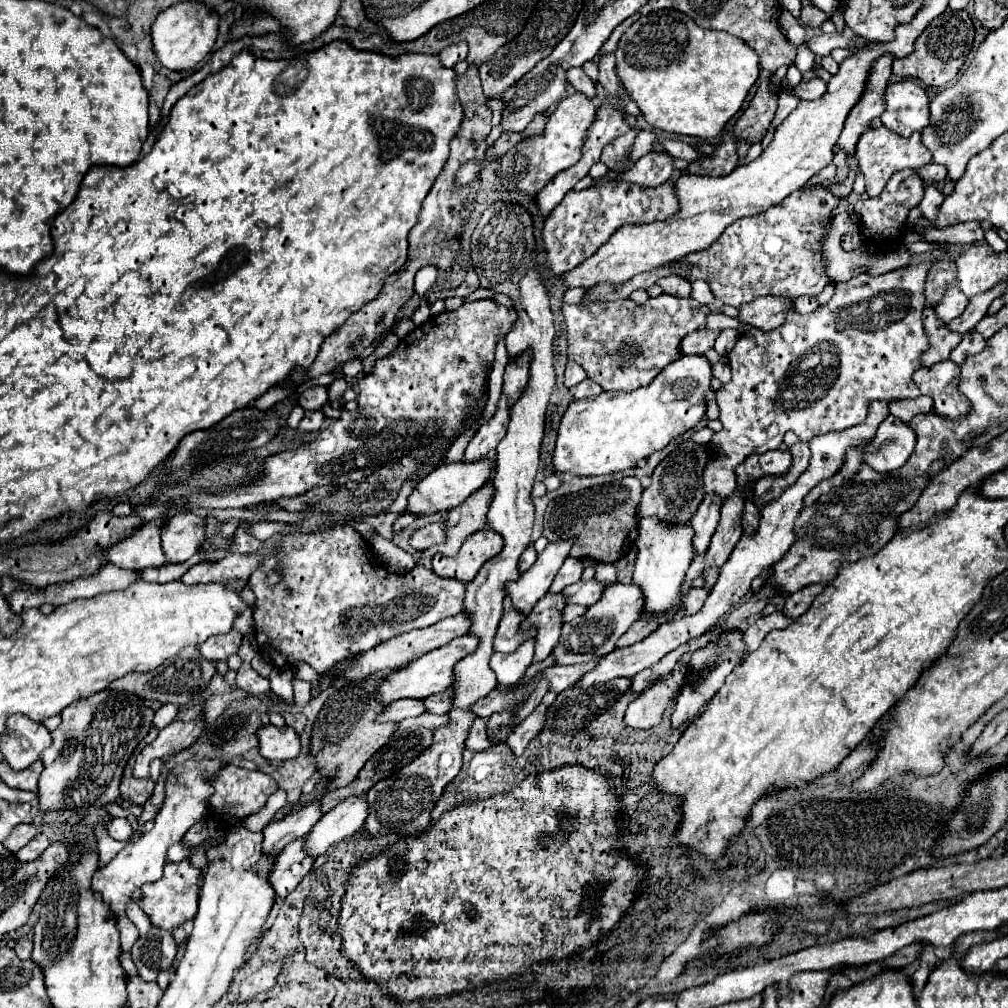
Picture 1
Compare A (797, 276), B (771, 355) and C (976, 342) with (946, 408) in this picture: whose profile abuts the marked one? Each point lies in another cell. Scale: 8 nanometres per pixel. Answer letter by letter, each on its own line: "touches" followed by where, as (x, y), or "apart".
A: apart
B: touches (914, 382)
C: touches (954, 362)

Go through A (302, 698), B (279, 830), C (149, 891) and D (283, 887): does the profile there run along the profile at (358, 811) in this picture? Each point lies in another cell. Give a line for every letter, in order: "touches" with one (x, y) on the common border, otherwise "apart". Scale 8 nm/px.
A: apart
B: touches (314, 824)
C: apart
D: touches (306, 850)

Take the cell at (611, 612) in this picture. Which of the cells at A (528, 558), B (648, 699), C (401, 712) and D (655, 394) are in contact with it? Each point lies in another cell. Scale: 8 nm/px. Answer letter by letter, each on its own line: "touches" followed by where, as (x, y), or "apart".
A: apart
B: apart
C: apart
D: apart

